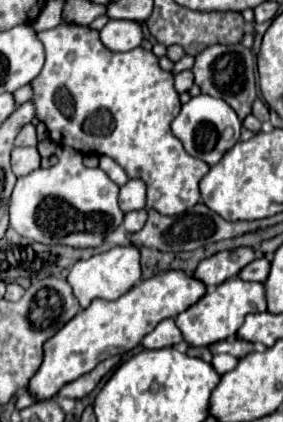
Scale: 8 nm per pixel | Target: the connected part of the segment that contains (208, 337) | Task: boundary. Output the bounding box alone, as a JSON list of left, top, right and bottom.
[176,278,266,346]

